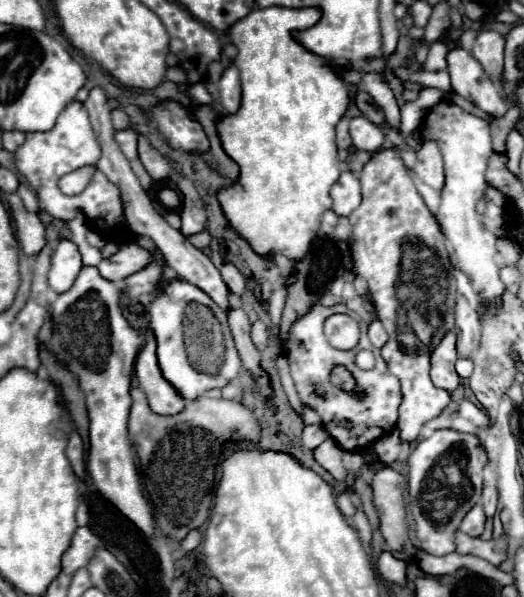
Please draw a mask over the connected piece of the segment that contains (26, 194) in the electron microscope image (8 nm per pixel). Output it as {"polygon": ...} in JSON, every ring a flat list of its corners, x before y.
{"polygon":[[20,185,18,187,18,191,16,191,18,195,20,195,20,199,22,199,22,203,24,203,24,207,30,211,30,213,38,213,40,211,40,207,38,207,38,197,36,197,36,193,34,193,34,189,30,189,28,185]]}

